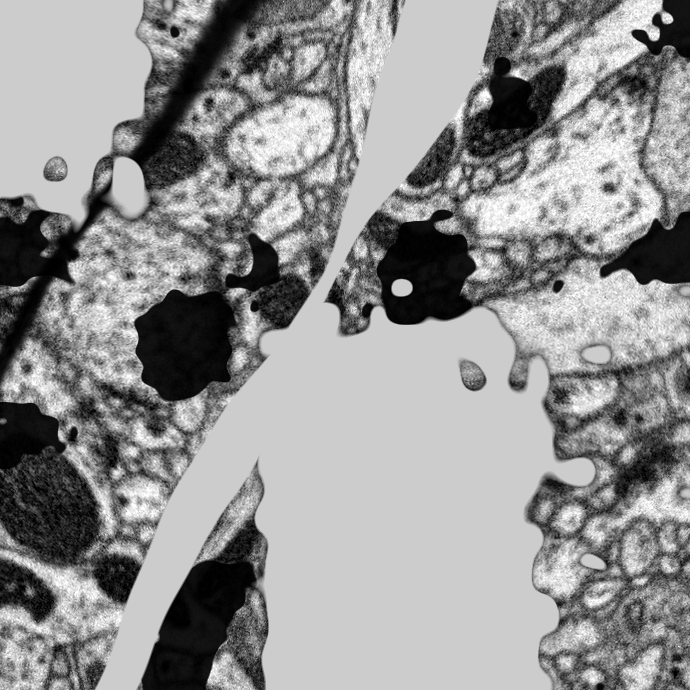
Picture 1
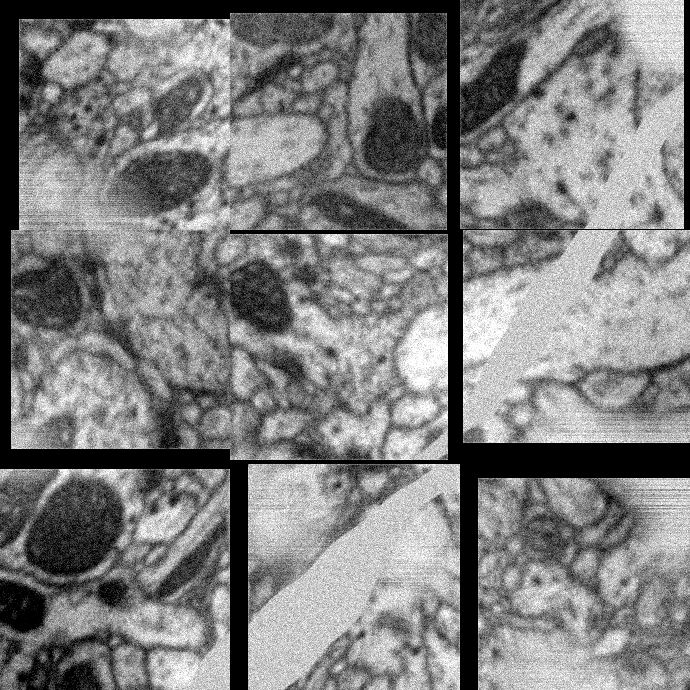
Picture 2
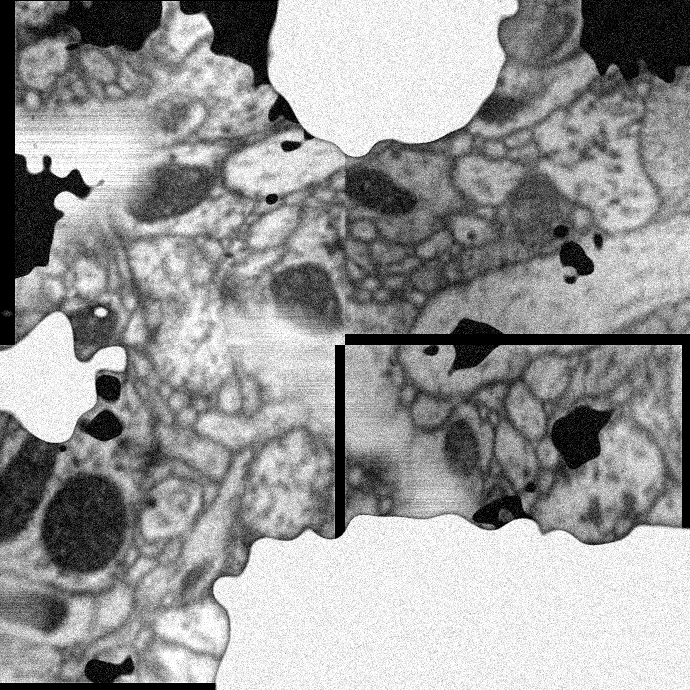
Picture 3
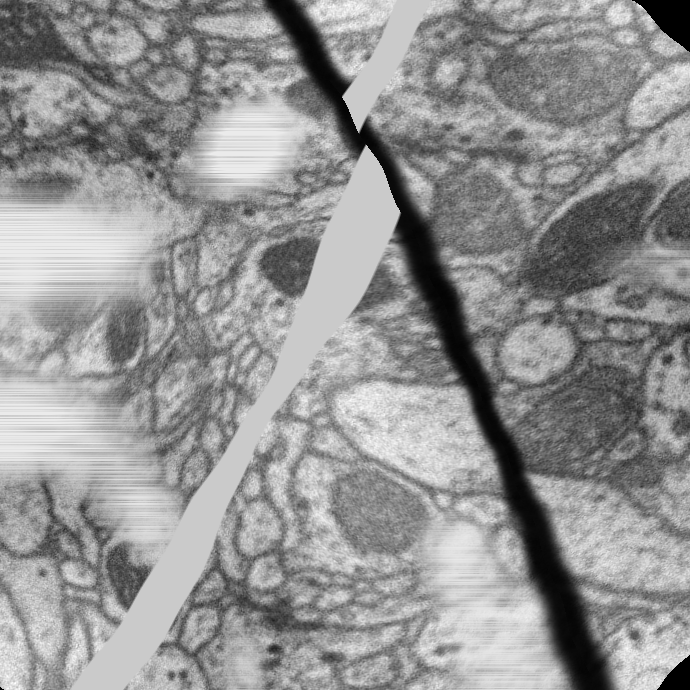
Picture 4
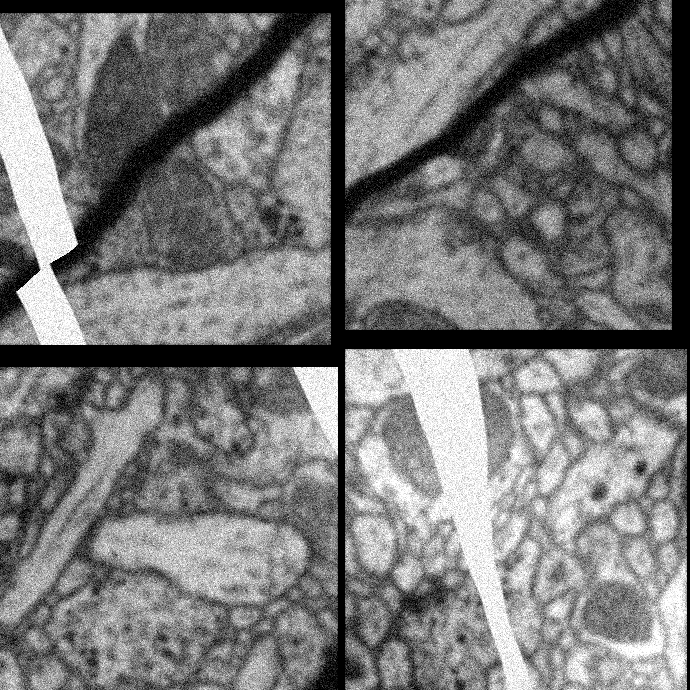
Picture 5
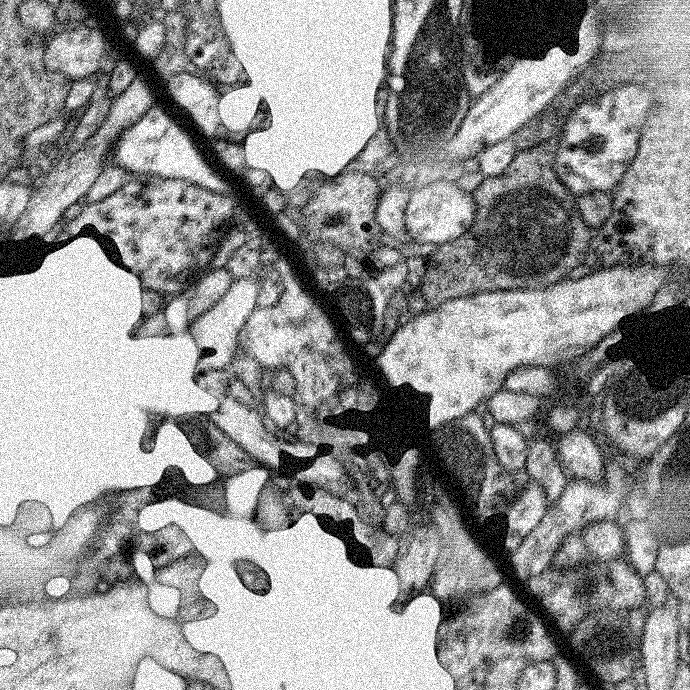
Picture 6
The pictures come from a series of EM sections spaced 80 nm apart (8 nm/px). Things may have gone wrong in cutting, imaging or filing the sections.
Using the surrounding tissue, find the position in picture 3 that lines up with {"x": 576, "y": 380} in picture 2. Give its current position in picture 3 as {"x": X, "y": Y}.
{"x": 524, "y": 372}

